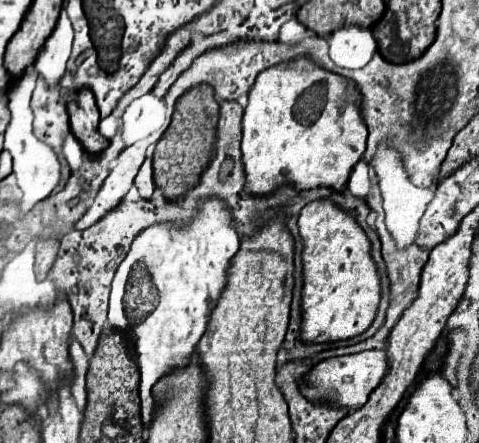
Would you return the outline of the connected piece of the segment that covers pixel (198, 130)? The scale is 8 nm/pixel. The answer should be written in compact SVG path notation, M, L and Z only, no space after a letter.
M202 83L198 87L192 87L176 101L172 123L154 149L154 183L162 187L162 195L168 195L170 199L180 197L182 193L186 193L186 185L194 185L194 181L198 181L198 173L202 173L202 169L206 169L206 161L210 161L216 123L218 123L218 101L214 99L214 89L210 85Z

